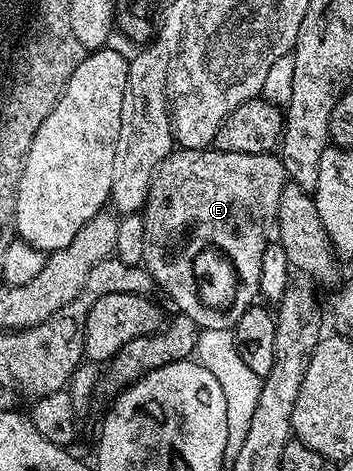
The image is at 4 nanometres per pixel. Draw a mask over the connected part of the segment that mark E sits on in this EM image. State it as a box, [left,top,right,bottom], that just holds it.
[143,149,286,330]

